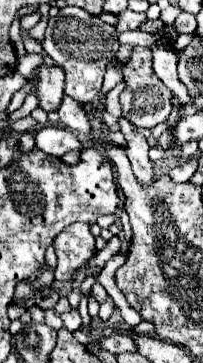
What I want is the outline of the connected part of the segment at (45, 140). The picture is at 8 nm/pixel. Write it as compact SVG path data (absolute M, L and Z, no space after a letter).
M44 126L36 134L36 148L50 156L64 156L70 150L82 150L82 142L72 130L58 128L58 126Z

